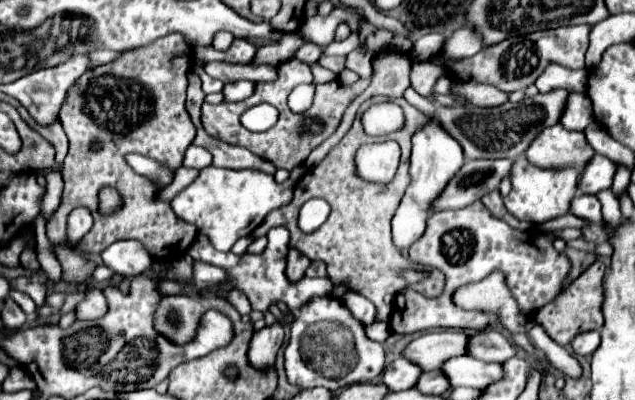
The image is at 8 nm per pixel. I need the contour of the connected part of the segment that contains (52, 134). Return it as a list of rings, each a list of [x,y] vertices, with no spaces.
[[[19,107],[19,111],[21,111],[23,119],[25,119],[35,131],[39,131],[47,141],[53,143],[53,147],[55,147],[55,151],[57,151],[55,159],[65,159],[65,155],[67,155],[67,137],[65,137],[65,131],[63,131],[61,123],[59,123],[59,121],[53,121],[53,125],[37,125],[37,123],[23,111],[23,107]]]

